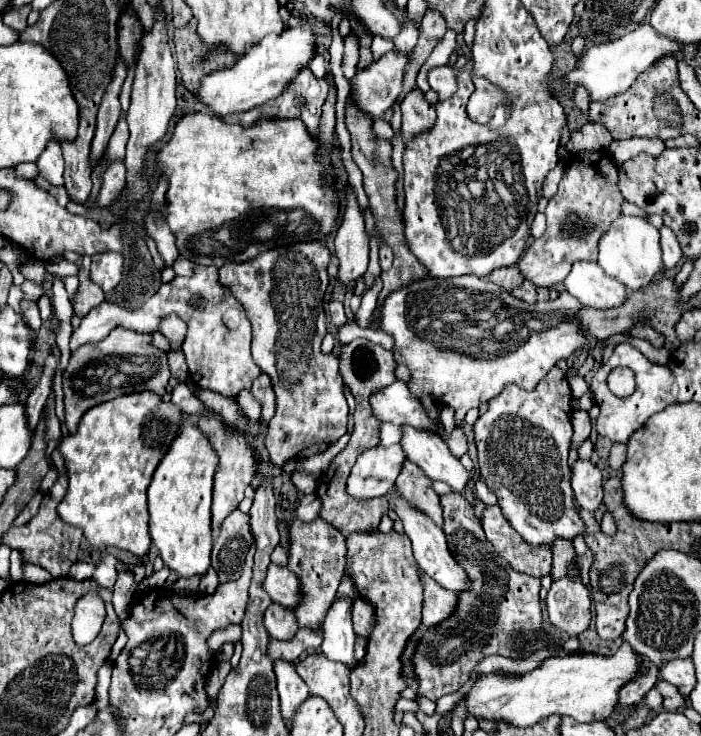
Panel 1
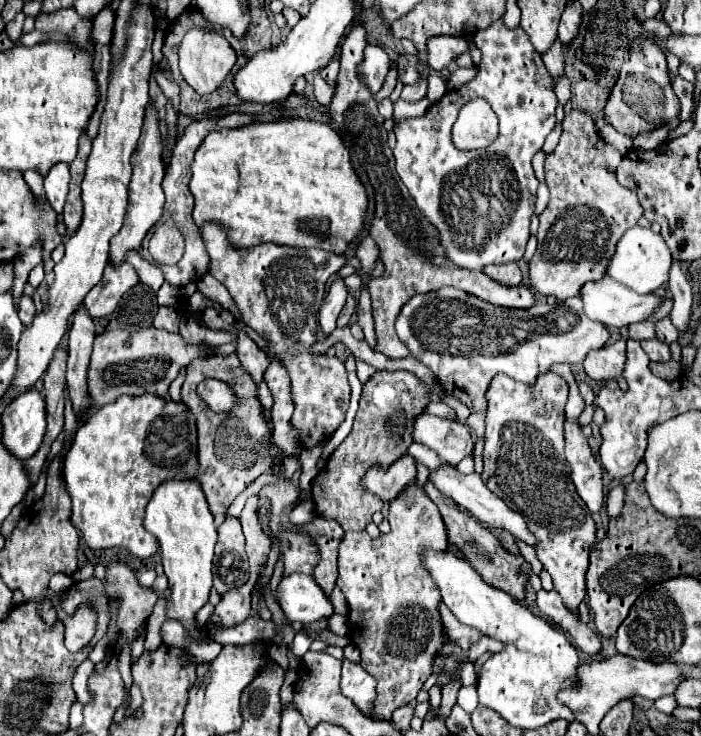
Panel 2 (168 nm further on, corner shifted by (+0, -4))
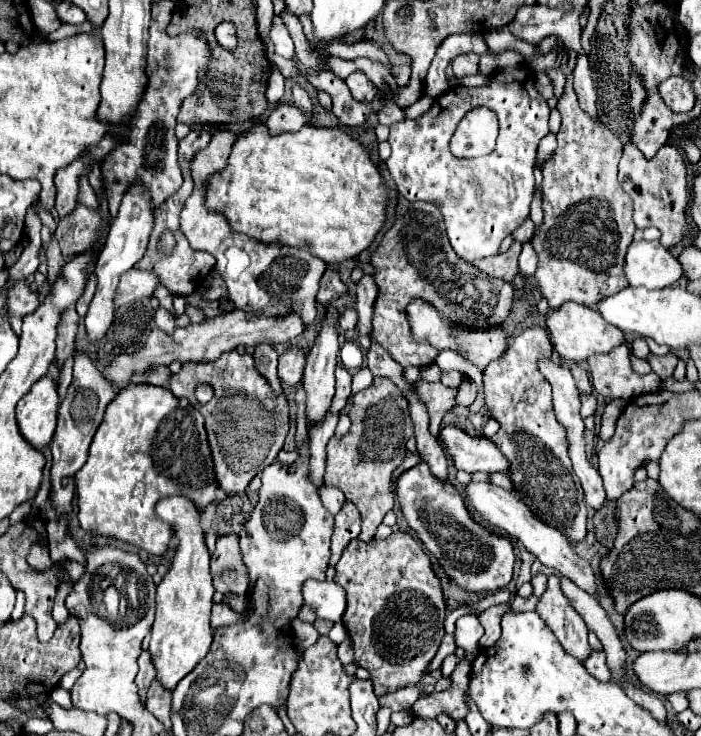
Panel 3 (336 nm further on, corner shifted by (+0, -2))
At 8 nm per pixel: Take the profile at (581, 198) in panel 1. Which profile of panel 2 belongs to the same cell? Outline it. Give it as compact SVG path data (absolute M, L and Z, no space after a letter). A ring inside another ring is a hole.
M573 109L563 119L563 135L559 145L545 159L545 183L549 187L549 205L539 215L539 231L537 231L537 251L529 261L529 277L531 287L541 295L553 295L557 301L565 301L569 297L579 295L581 287L589 281L599 281L607 273L607 265L613 259L617 241L623 233L637 225L643 215L637 195L633 191L621 187L615 177L615 169L623 155L605 143L595 131L595 123L591 115Z

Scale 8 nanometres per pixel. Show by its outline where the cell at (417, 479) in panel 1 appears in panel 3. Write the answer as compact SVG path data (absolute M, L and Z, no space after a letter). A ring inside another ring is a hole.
M393 533L393 535L389 535L389 537L383 539L383 541L373 539L373 541L367 541L367 543L361 541L361 539L353 539L353 541L349 541L349 545L345 547L339 563L335 565L335 571L337 571L337 573L335 573L335 583L341 585L341 587L345 589L345 593L347 593L347 609L345 609L345 613L343 613L343 625L345 625L347 633L349 633L351 643L353 643L355 661L371 673L371 681L373 681L375 693L377 693L377 695L387 695L387 693L393 693L393 691L403 689L403 687L407 687L407 685L419 683L419 681L427 675L427 669L429 669L433 657L437 655L437 651L439 651L439 647L441 647L441 639L445 637L445 627L443 627L443 623L445 623L445 615L447 615L447 605L445 605L445 597L443 597L441 579L439 579L439 575L435 573L433 561L431 561L431 557L425 553L421 541L417 541L411 533Z

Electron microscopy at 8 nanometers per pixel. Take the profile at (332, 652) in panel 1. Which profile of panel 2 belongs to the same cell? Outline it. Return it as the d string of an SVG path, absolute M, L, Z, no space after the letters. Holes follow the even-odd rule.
M343 661L343 675L341 675L341 691L345 693L345 697L349 697L357 709L367 715L367 717L375 717L373 715L373 703L377 697L375 691L377 681L357 663L351 661Z

